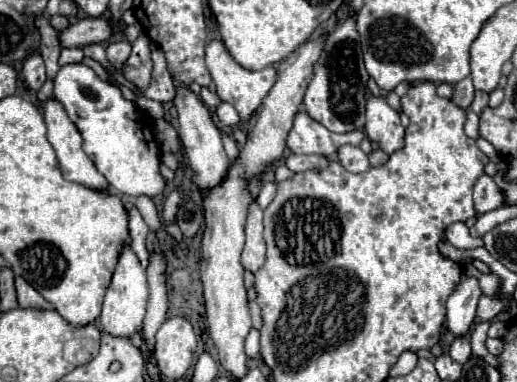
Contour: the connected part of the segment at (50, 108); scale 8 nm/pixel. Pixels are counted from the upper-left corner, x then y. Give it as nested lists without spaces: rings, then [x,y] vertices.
[[[50,97],[42,103],[42,111],[44,121],[48,125],[48,141],[56,151],[64,179],[88,185],[92,189],[108,187],[106,177],[98,173],[90,157],[86,157],[86,153],[82,151],[82,135],[68,119],[64,105],[58,99]]]

